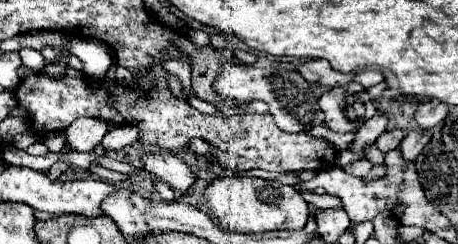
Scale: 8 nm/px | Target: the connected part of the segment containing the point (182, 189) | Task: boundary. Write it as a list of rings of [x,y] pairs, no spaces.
[[[143,153],[143,167],[157,179],[165,181],[179,195],[187,195],[193,189],[193,171],[173,153]]]

